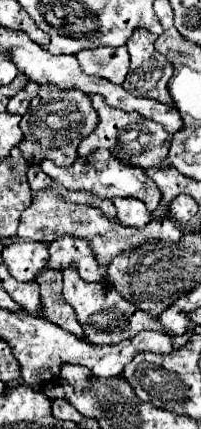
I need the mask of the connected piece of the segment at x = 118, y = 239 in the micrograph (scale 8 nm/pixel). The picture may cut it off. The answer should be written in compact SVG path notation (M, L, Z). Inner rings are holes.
M47 189L43 193L35 195L33 203L23 211L21 223L19 223L17 229L17 237L23 240L50 244L62 235L73 235L73 237L85 239L89 243L91 251L95 251L95 259L99 259L99 267L103 267L103 271L105 271L109 267L109 263L113 261L113 257L121 255L123 251L133 251L135 247L141 247L147 241L179 241L181 235L183 235L183 229L177 223L173 223L169 217L155 217L147 227L131 229L131 227L119 225L119 221L115 221L115 219L109 219L97 207L67 203L67 201L63 201L61 195L57 195L55 191ZM41 224L44 224L44 226L41 227Z

